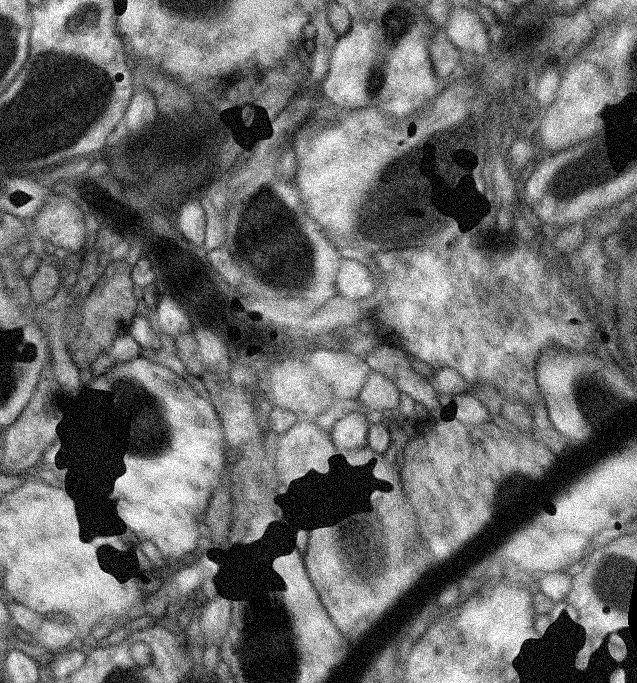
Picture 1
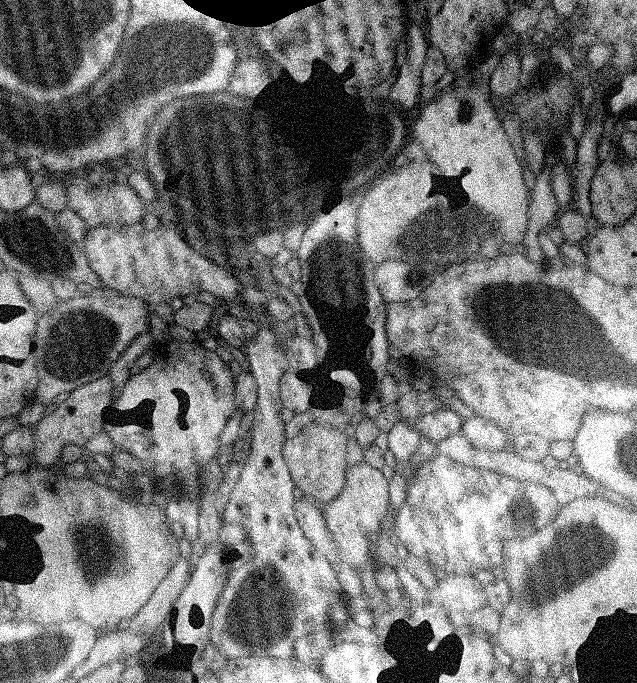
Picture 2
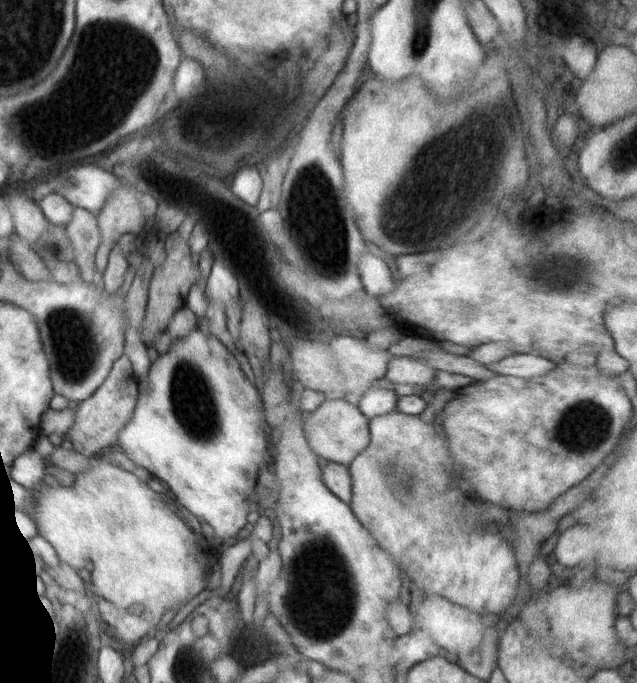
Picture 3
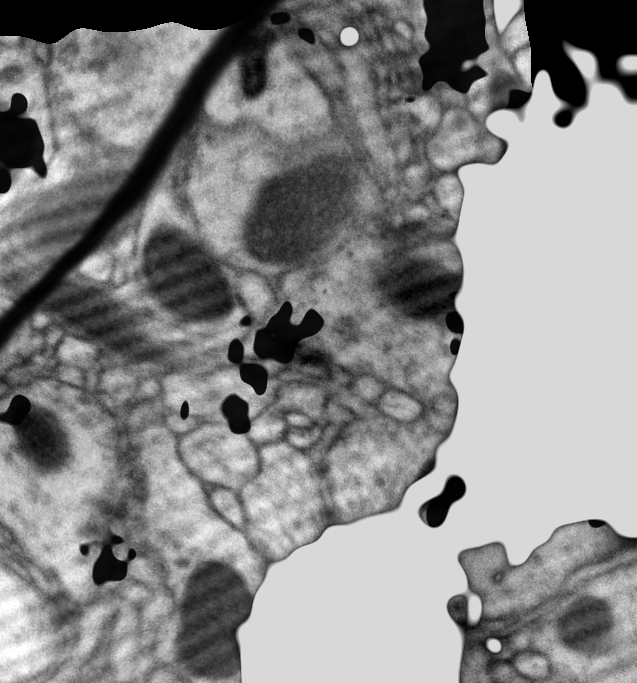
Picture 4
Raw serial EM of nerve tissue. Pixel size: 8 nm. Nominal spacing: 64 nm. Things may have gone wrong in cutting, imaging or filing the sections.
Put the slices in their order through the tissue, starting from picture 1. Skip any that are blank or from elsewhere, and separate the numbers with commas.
1, 3, 4, 2

